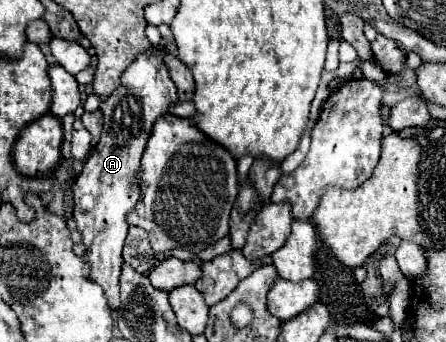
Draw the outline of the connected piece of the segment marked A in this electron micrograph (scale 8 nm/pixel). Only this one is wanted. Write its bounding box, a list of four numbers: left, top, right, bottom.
[73,54,177,310]

